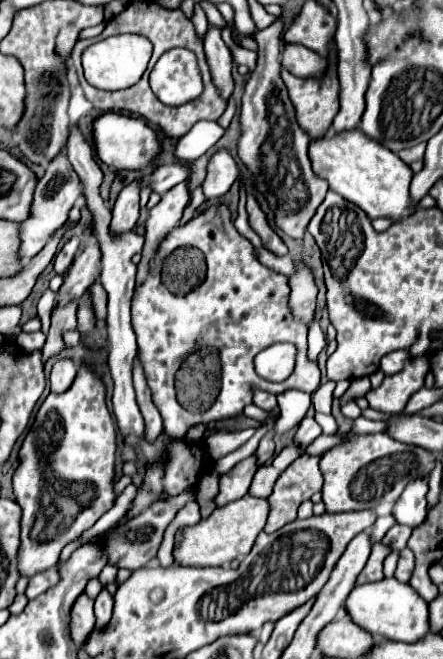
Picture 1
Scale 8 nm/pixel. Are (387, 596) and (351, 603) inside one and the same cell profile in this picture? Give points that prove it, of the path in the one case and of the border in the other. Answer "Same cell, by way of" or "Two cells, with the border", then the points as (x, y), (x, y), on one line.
Same cell, by way of (369, 601)

